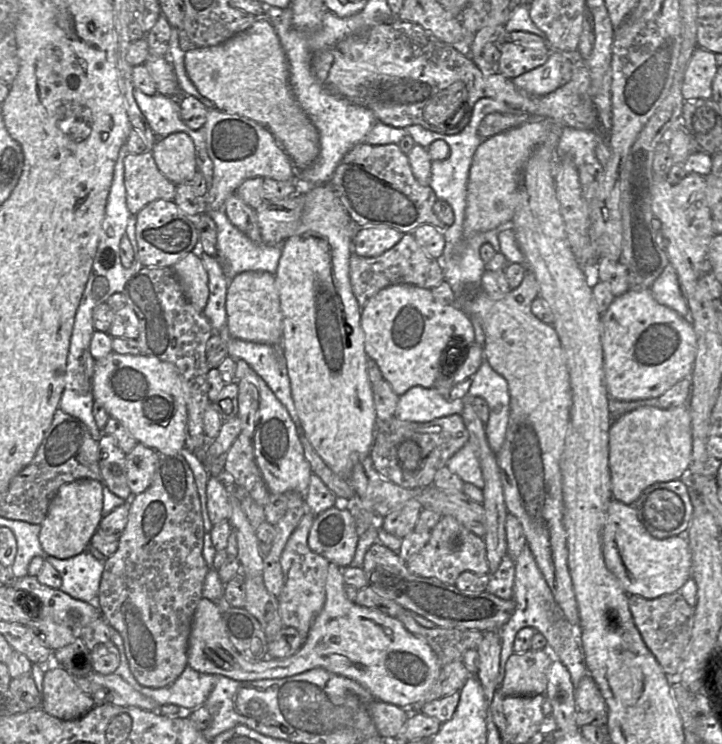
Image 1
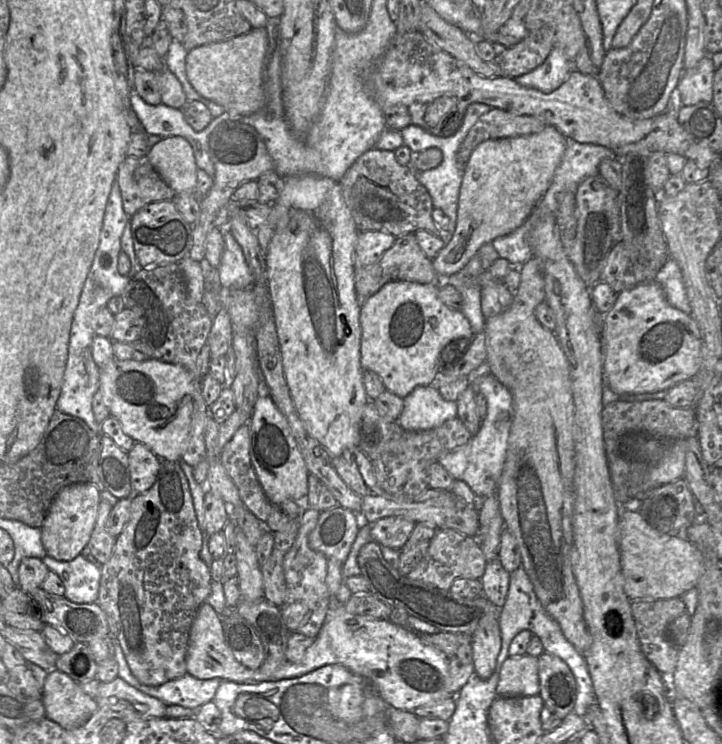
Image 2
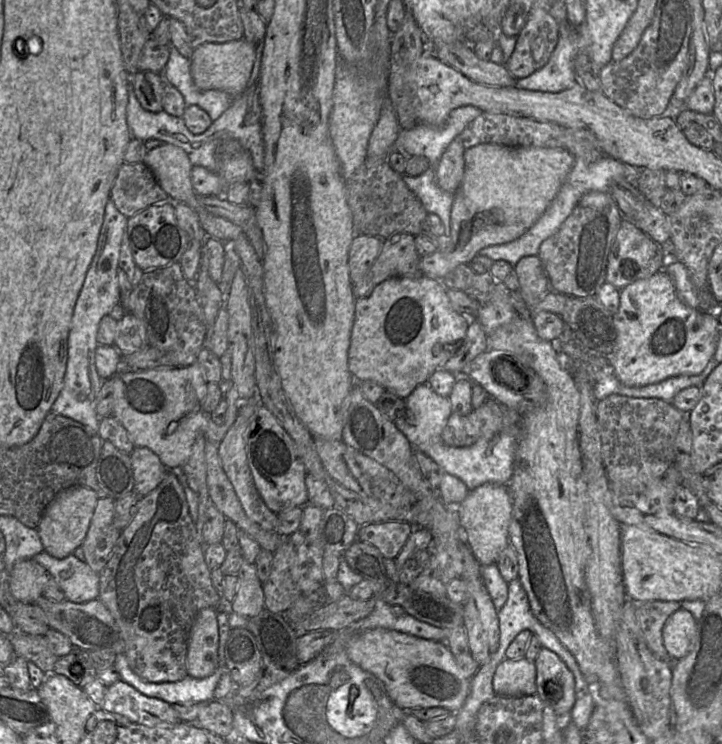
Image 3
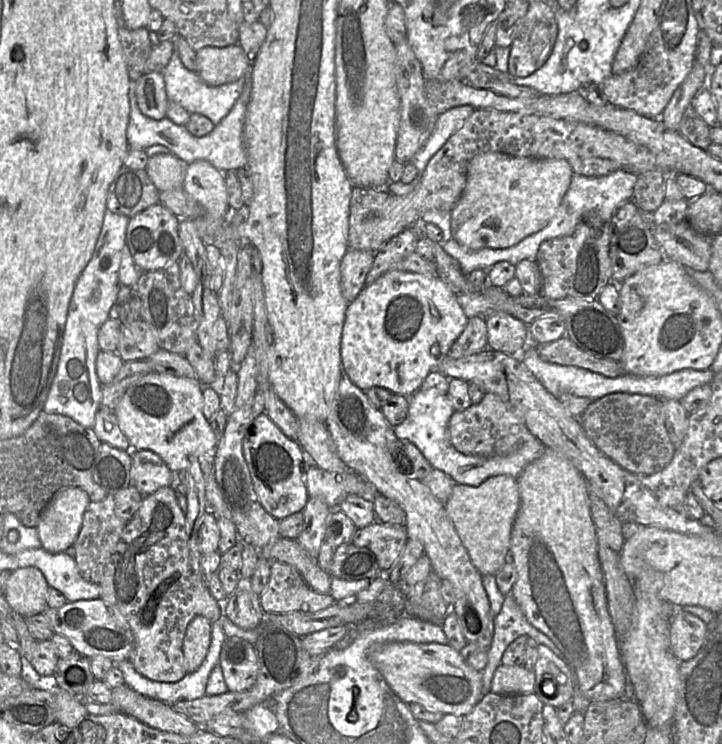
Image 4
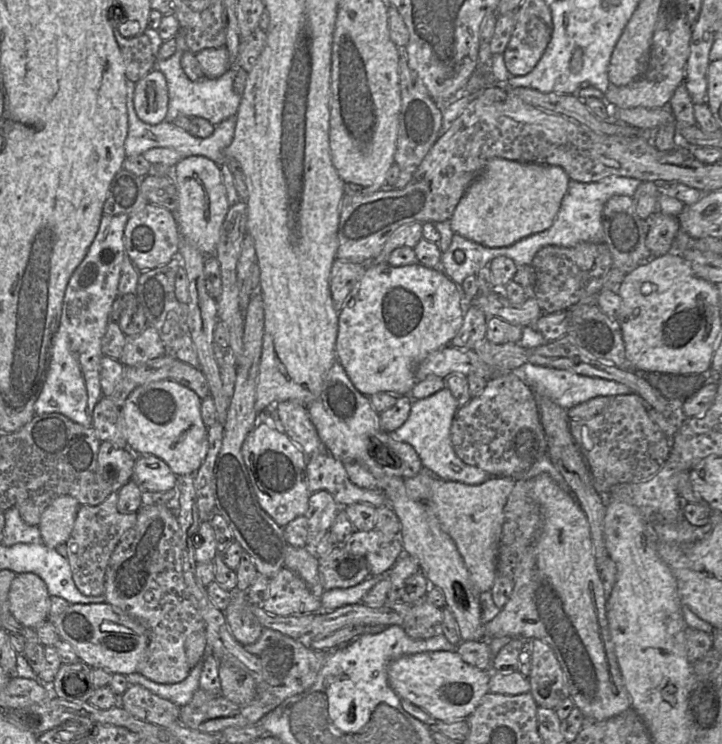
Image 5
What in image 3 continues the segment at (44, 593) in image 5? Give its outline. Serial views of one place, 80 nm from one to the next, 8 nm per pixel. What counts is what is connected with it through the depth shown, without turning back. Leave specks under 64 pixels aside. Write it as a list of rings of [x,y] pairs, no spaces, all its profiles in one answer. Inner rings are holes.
[[[32,558],[21,559],[15,565],[8,582],[13,597],[22,603],[36,603],[44,594],[49,573]]]

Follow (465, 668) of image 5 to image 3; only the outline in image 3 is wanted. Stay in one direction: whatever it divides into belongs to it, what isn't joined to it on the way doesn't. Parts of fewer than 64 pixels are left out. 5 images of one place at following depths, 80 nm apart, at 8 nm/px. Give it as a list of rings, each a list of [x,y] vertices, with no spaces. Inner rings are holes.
[[[375,628],[352,635],[346,651],[353,663],[384,684],[393,702],[405,711],[412,708],[441,707],[456,713],[470,692],[471,681],[463,676],[455,656],[445,642]]]

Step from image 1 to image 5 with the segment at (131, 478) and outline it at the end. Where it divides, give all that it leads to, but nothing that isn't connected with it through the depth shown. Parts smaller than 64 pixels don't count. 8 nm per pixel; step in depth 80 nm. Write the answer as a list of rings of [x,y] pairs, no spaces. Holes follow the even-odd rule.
[[[136,455],[133,478],[143,492],[166,492],[178,486],[178,477],[160,458]]]

